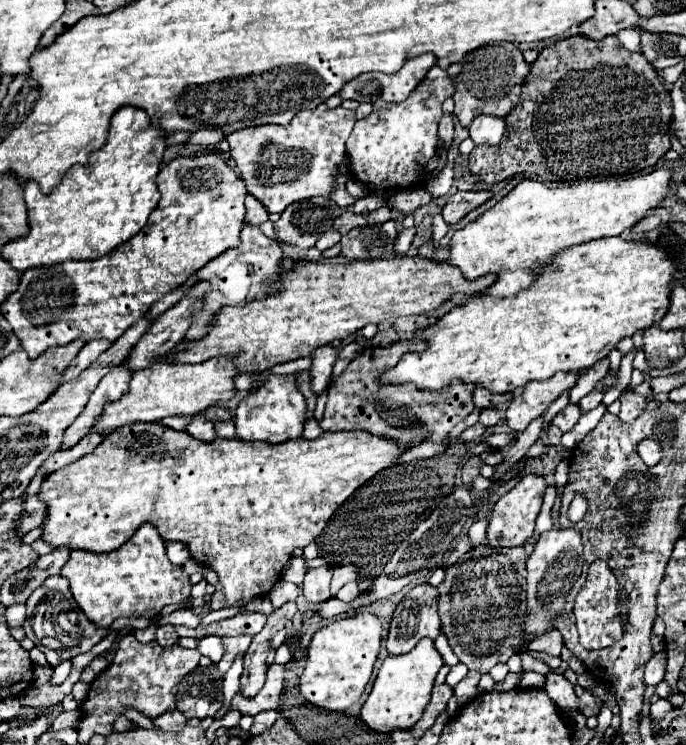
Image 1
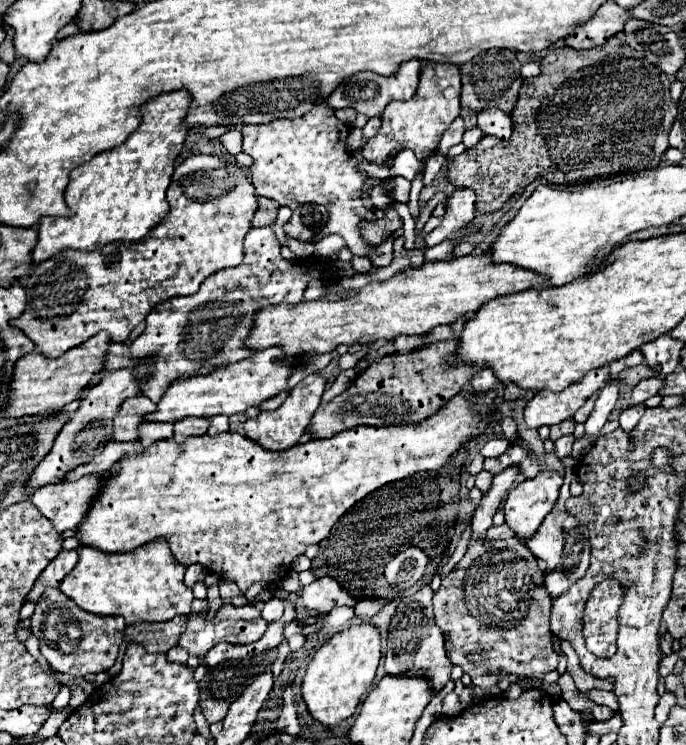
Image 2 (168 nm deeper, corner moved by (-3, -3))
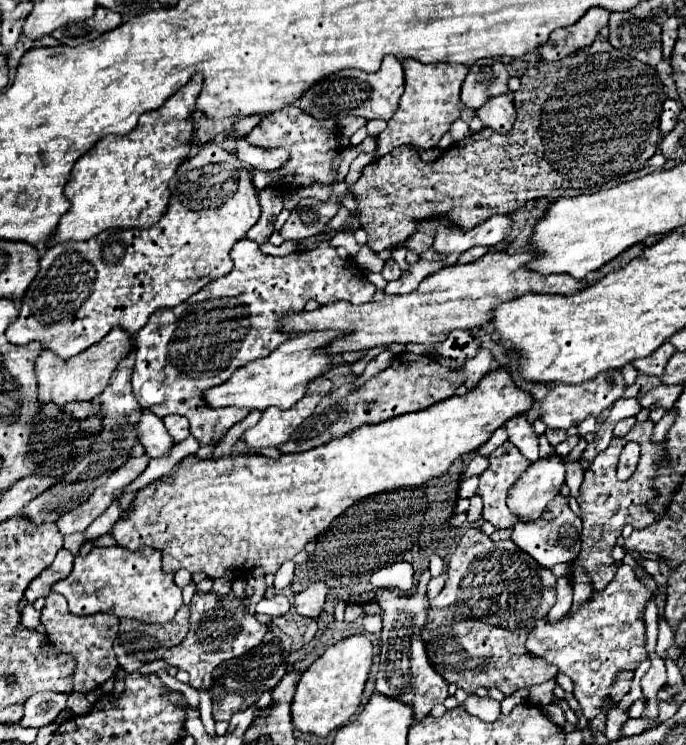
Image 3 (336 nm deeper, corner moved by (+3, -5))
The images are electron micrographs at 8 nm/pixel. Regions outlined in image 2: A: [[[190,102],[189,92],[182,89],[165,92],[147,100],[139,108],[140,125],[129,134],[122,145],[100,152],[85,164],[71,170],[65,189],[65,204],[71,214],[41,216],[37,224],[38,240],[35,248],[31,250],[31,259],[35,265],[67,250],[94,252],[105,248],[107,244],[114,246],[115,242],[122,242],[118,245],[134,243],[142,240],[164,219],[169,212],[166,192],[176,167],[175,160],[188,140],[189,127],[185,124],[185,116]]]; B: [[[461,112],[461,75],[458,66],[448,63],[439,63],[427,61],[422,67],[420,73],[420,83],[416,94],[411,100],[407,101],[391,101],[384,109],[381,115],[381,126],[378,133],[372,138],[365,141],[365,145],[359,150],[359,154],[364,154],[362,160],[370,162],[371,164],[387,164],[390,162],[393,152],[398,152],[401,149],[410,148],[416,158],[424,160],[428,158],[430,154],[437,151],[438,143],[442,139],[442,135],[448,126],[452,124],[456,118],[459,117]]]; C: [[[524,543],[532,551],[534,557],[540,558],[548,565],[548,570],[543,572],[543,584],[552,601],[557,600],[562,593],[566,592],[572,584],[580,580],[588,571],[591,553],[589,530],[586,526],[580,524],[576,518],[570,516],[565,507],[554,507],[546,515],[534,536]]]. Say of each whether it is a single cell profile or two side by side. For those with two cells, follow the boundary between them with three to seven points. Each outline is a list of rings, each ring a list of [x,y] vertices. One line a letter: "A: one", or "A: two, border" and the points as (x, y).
A: one
B: one
C: one

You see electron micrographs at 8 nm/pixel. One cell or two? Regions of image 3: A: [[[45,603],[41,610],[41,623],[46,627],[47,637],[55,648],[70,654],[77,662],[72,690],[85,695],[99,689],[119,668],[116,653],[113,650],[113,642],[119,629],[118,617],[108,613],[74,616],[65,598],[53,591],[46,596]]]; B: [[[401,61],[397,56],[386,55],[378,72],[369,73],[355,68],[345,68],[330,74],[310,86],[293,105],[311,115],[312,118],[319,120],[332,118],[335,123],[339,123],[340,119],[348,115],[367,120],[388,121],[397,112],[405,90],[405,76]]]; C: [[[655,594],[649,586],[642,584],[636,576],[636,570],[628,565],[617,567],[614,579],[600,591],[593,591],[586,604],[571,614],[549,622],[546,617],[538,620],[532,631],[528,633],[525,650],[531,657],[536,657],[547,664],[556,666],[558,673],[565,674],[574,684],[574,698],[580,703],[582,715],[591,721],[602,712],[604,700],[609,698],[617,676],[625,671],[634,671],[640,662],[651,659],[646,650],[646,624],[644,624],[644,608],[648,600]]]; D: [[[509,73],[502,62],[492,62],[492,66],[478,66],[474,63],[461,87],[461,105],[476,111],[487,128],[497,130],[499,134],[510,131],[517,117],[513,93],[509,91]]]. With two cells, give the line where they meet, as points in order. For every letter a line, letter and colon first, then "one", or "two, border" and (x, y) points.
A: one
B: one
C: one
D: two, border (509, 92), (490, 97), (476, 112)

